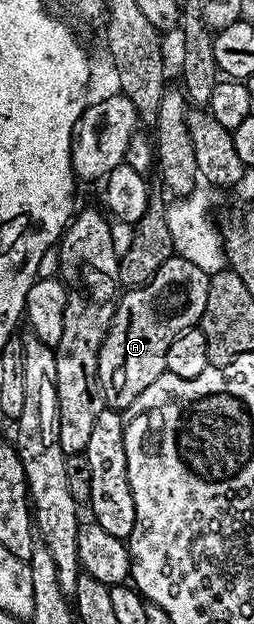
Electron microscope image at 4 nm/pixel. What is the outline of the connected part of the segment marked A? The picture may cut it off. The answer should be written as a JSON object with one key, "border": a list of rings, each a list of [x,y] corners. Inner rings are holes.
{"border":[[[173,255],[155,271],[151,280],[139,287],[129,288],[119,296],[112,324],[100,347],[96,374],[100,379],[100,389],[104,392],[105,404],[109,408],[127,409],[142,393],[142,389],[154,385],[154,381],[165,374],[166,352],[170,345],[183,331],[197,326],[200,316],[205,312],[209,281],[209,272],[199,269],[192,261]]]}

